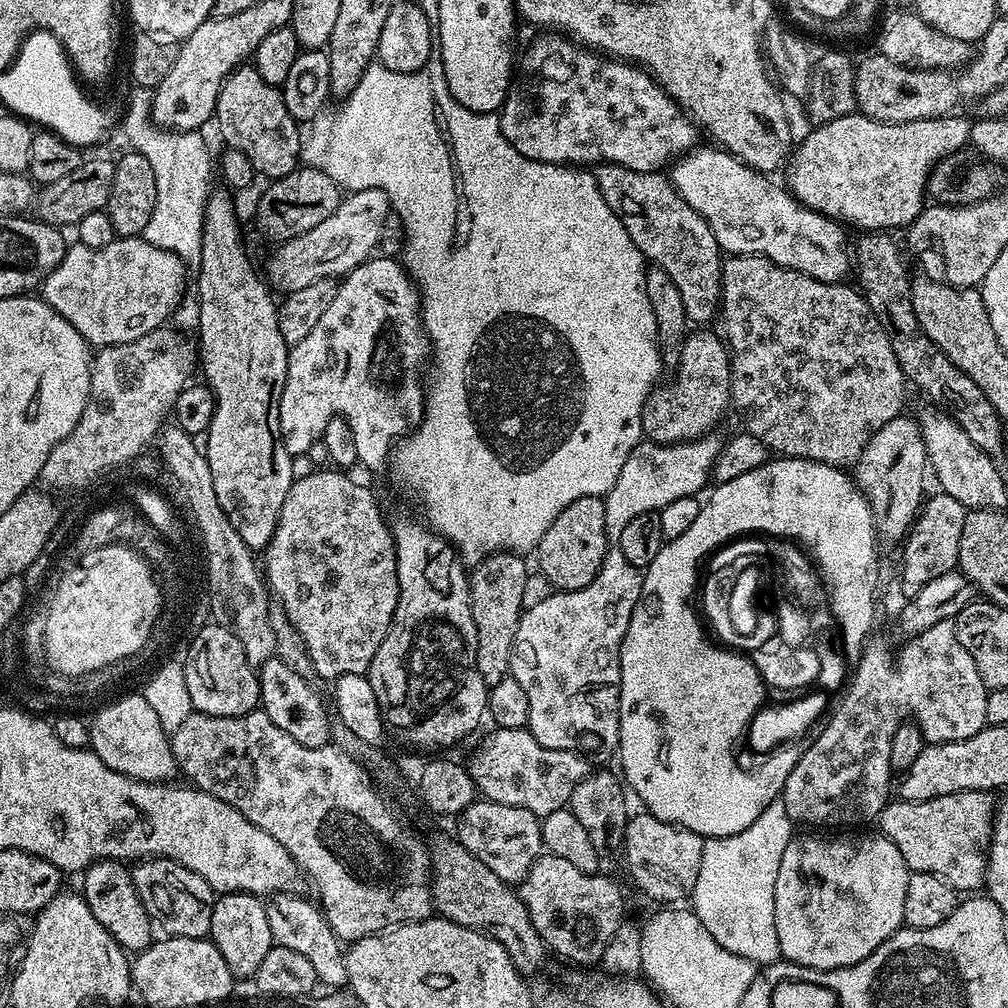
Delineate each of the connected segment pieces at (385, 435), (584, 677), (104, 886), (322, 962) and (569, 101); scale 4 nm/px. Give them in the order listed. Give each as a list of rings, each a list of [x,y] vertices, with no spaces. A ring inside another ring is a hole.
[[[373,255],[371,258],[359,264],[352,272],[339,281],[334,302],[330,302],[330,307],[326,309],[326,314],[318,318],[318,326],[302,338],[302,342],[291,345],[288,350],[288,369],[286,370],[286,382],[282,386],[280,395],[280,405],[278,406],[278,426],[280,427],[280,437],[286,446],[286,450],[294,458],[299,458],[305,454],[311,453],[312,447],[318,444],[323,431],[326,430],[326,424],[336,416],[342,417],[349,424],[353,431],[355,445],[357,446],[357,458],[361,465],[368,468],[380,468],[389,463],[390,453],[394,445],[401,438],[409,435],[413,430],[420,427],[424,418],[424,402],[426,399],[426,368],[424,372],[424,363],[430,360],[430,345],[428,334],[424,331],[424,322],[422,319],[422,297],[414,283],[409,271],[404,267],[399,259],[391,260],[388,256]]]
[[[716,434],[687,440],[684,444],[641,442],[632,451],[630,458],[626,458],[618,474],[618,482],[614,482],[608,495],[603,497],[609,550],[594,582],[590,582],[590,586],[582,586],[582,590],[553,591],[552,596],[538,606],[524,609],[520,613],[512,647],[510,675],[526,692],[529,703],[526,727],[534,734],[534,738],[538,738],[538,742],[542,742],[542,746],[550,750],[570,750],[581,754],[617,751],[620,743],[620,651],[630,626],[632,611],[640,597],[642,583],[641,569],[630,566],[630,562],[626,562],[626,554],[622,554],[619,548],[622,529],[632,521],[634,514],[659,512],[678,498],[696,496],[700,491],[703,493],[709,487],[712,467],[721,447],[721,437],[716,437]]]
[[[95,860],[82,873],[84,889],[82,895],[90,914],[102,922],[102,926],[119,942],[125,953],[138,953],[150,947],[154,942],[152,928],[154,921],[148,916],[146,906],[138,896],[127,863],[118,860]]]
[[[295,891],[276,892],[267,897],[264,909],[266,910],[266,922],[270,922],[270,934],[273,945],[295,950],[314,966],[314,974],[321,985],[329,984],[329,989],[340,990],[348,984],[348,971],[346,970],[346,948],[342,941],[330,930],[330,924],[326,922],[324,913],[311,899],[304,896],[296,896]]]
[[[540,34],[536,41],[524,52],[524,57],[519,57],[518,71],[514,76],[514,83],[509,87],[508,96],[504,100],[504,107],[500,109],[500,129],[502,134],[522,154],[531,160],[546,162],[547,164],[563,164],[568,166],[599,166],[605,164],[621,164],[635,172],[654,172],[663,169],[663,164],[675,161],[686,152],[691,152],[697,147],[697,125],[691,116],[664,92],[664,87],[654,79],[652,73],[626,60],[609,58],[587,46],[581,46],[577,41],[563,34]]]

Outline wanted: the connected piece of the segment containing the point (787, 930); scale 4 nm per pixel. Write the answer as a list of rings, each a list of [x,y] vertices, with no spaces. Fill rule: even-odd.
[[[882,834],[876,836],[800,836],[793,835],[791,842],[782,853],[782,863],[778,865],[778,882],[774,882],[774,926],[778,930],[778,946],[780,955],[787,963],[801,964],[814,970],[834,970],[835,968],[845,968],[854,966],[862,962],[886,938],[890,938],[904,924],[904,910],[906,908],[906,882],[910,875],[906,866],[906,858],[902,858],[902,853],[898,851],[898,846],[890,842]]]

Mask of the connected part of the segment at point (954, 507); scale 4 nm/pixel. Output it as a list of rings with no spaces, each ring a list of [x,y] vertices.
[[[937,491],[935,495],[929,495],[923,501],[902,546],[904,561],[900,564],[900,588],[908,598],[918,594],[926,582],[931,582],[947,572],[957,571],[960,562],[960,543],[966,509],[962,502],[958,502],[958,498],[950,498],[950,494]]]

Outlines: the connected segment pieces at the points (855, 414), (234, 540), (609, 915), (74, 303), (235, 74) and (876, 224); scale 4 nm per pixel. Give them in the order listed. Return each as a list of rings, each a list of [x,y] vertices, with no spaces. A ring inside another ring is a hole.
[[[729,255],[723,261],[722,318],[724,316],[724,328],[728,331],[726,343],[732,361],[732,404],[744,419],[743,431],[761,440],[773,453],[801,456],[803,460],[821,460],[823,464],[848,470],[856,464],[872,435],[882,430],[886,422],[901,415],[903,408],[900,407],[904,404],[906,381],[903,370],[898,366],[898,358],[894,358],[894,350],[890,350],[890,338],[886,338],[878,318],[870,310],[863,295],[855,287],[847,288],[846,285],[844,282],[827,284],[815,280],[798,270],[778,266],[765,256]]]
[[[170,426],[170,429],[166,428],[159,433],[156,447],[158,446],[169,472],[178,482],[194,516],[202,550],[206,556],[204,571],[218,590],[228,590],[226,598],[222,594],[218,600],[224,602],[226,610],[234,610],[234,622],[231,626],[238,626],[240,638],[246,646],[246,660],[252,667],[259,668],[273,659],[276,653],[276,639],[269,620],[269,610],[272,607],[270,592],[258,562],[253,558],[253,551],[242,541],[241,535],[234,530],[233,524],[226,518],[225,511],[218,504],[208,457],[195,447],[192,439],[191,435]]]
[[[542,854],[518,885],[520,901],[530,914],[530,922],[534,922],[534,930],[555,955],[557,952],[573,960],[576,966],[600,962],[615,931],[626,920],[624,892],[618,881],[604,875],[578,870],[566,858]]]
[[[122,236],[112,240],[110,246],[101,248],[72,242],[67,245],[62,262],[58,262],[58,266],[54,266],[44,279],[42,298],[58,314],[62,314],[62,318],[78,330],[80,339],[87,340],[89,345],[125,344],[156,331],[173,315],[186,296],[184,272],[184,261],[170,250],[151,245],[140,236]]]
[[[237,66],[224,79],[224,85],[216,99],[214,124],[220,127],[220,136],[225,140],[223,143],[229,148],[242,150],[242,154],[246,154],[246,158],[250,158],[250,162],[256,167],[257,173],[261,177],[268,176],[269,181],[290,174],[301,163],[301,125],[290,114],[290,110],[286,110],[283,91],[277,85],[266,83],[255,66]]]
[[[853,114],[834,118],[834,122],[817,124],[801,144],[799,141],[795,145],[787,161],[787,187],[801,204],[837,222],[846,220],[857,224],[860,230],[892,230],[888,228],[911,226],[926,207],[926,189],[932,169],[943,156],[961,151],[971,141],[973,121],[960,115],[949,114],[905,124],[884,124],[863,114]]]

